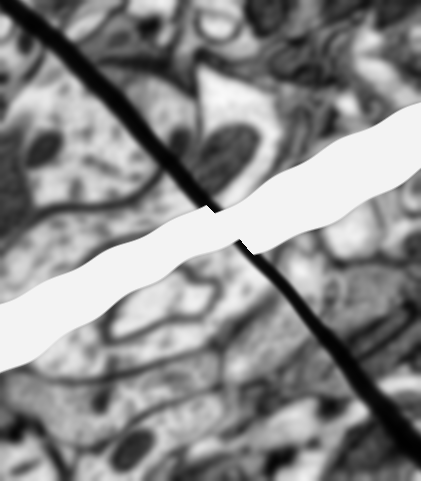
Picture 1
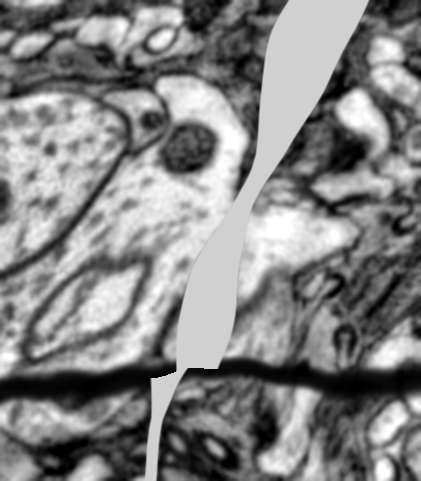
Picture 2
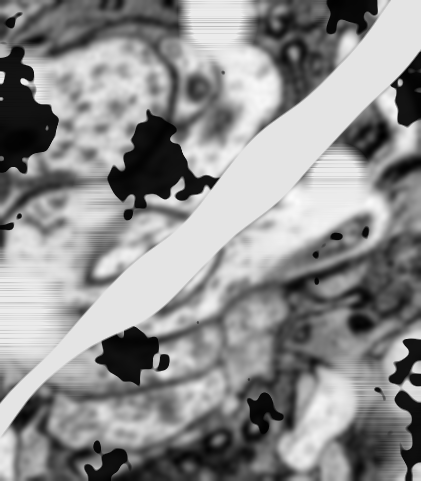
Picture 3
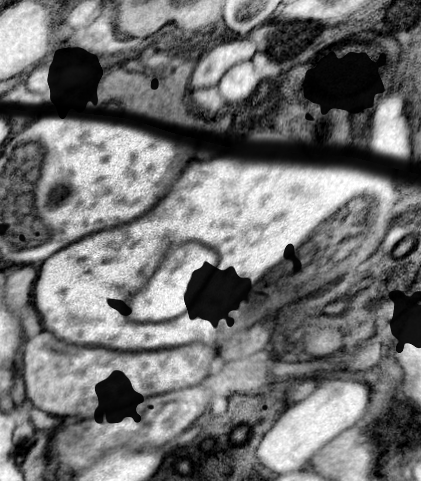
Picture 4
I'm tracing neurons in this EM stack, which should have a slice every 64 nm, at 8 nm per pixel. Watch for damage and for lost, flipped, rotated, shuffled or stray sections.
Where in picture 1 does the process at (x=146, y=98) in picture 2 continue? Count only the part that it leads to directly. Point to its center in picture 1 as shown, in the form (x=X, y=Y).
(x=173, y=127)

